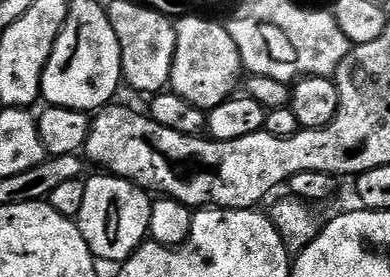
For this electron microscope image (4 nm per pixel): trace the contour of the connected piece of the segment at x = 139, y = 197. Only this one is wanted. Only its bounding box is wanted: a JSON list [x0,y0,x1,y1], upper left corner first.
[77,174,152,261]

